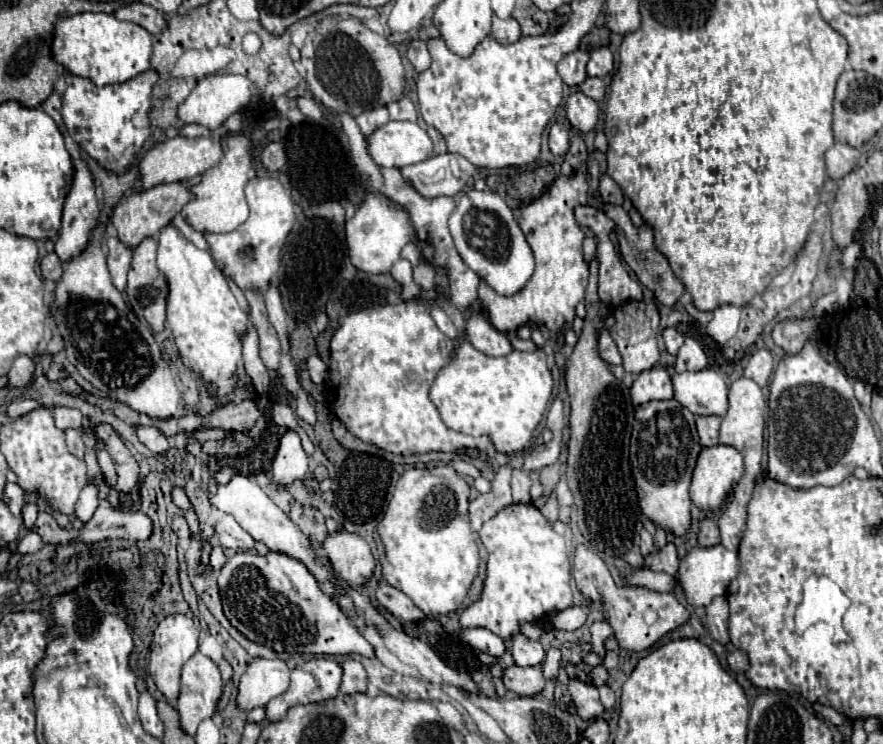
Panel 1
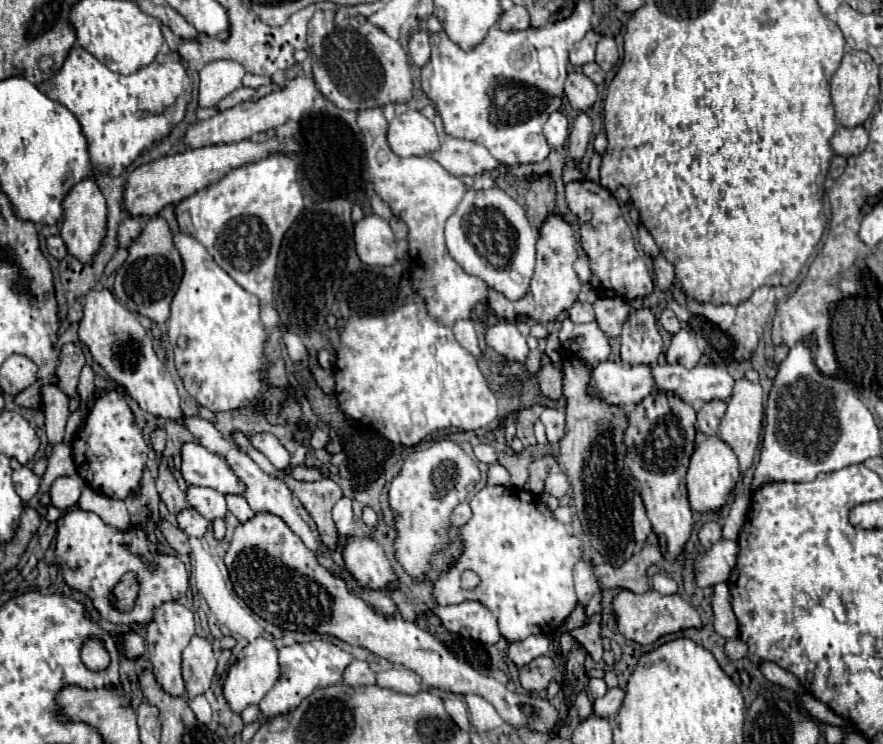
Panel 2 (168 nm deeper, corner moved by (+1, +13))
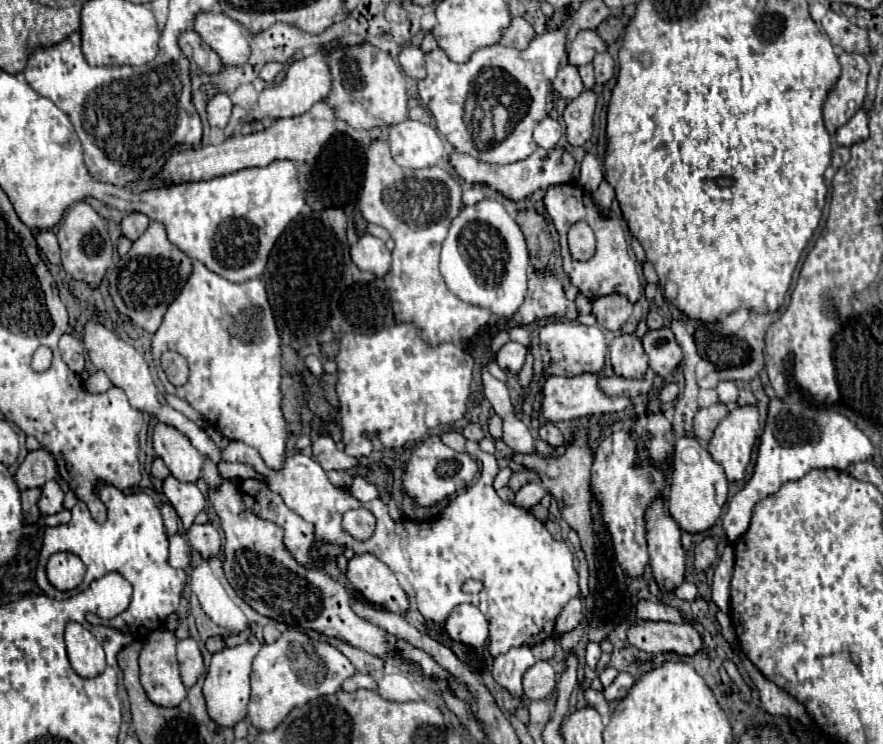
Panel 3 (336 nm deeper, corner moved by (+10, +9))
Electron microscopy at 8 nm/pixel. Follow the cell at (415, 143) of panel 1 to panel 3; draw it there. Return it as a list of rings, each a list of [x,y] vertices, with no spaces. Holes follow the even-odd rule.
[[[413,119],[389,127],[389,147],[393,159],[407,169],[433,167],[443,159],[439,133],[431,125]]]

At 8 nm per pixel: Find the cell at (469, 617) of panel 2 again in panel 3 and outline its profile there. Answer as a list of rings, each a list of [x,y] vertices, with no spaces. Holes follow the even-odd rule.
[[[459,605],[449,615],[445,629],[453,641],[469,647],[481,647],[489,635],[487,619],[475,605]]]

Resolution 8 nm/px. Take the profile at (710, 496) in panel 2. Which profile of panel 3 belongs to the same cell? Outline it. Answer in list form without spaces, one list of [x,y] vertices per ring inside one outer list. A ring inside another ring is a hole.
[[[695,437],[677,439],[667,509],[669,515],[677,521],[679,529],[687,533],[703,533],[711,529],[719,519],[725,501],[727,501],[727,477],[721,465],[711,459],[709,451],[701,447]]]

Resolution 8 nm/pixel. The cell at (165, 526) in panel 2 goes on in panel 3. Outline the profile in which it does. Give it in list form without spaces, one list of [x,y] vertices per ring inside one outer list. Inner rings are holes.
[[[181,535],[169,537],[169,563],[179,569],[185,569],[187,565],[191,565],[191,547]]]

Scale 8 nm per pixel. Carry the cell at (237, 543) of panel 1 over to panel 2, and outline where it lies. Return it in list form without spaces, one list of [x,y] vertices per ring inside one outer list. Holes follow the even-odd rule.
[[[192,487],[192,489],[186,491],[186,499],[208,521],[224,519],[226,513],[228,513],[226,497],[220,495],[214,489],[208,489],[208,487]]]

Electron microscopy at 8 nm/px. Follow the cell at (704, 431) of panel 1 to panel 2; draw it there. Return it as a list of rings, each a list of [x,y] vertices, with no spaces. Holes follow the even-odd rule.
[[[708,401],[698,409],[698,429],[706,435],[716,435],[722,415],[726,413],[724,401]]]

